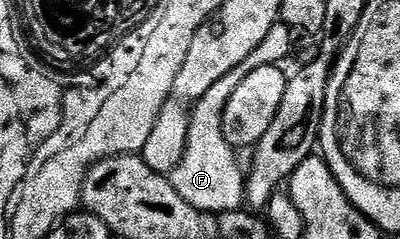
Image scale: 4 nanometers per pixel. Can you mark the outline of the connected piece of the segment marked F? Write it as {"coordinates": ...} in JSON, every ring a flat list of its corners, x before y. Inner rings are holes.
{"coordinates":[[281,20,274,23,266,37,252,50,235,69,228,71,191,107,188,140,185,142,184,156,176,170,169,173,173,189,190,206,203,214,239,211,245,203,245,173,237,160,237,153,227,142,222,132,221,116,236,87,248,78,252,71,261,66,281,65,292,50,293,29]]}

